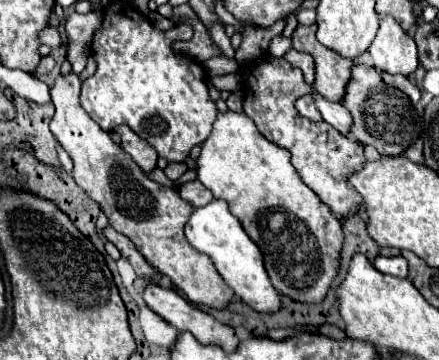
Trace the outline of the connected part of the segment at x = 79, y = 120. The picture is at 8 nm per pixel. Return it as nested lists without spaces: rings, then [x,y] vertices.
[[[70,72],[58,76],[50,88],[56,114],[50,122],[54,138],[62,144],[74,162],[72,176],[76,184],[100,204],[102,212],[108,216],[110,226],[130,238],[138,252],[146,258],[150,266],[166,274],[174,288],[180,290],[192,304],[204,304],[208,308],[222,310],[232,302],[232,288],[222,280],[212,260],[206,254],[196,252],[184,236],[184,224],[192,214],[192,206],[178,196],[176,188],[160,186],[144,176],[144,172],[128,158],[128,154],[112,142],[110,134],[104,132],[80,106],[80,78]]]

